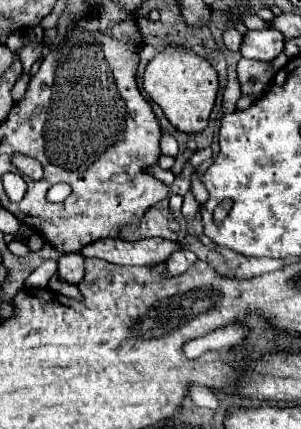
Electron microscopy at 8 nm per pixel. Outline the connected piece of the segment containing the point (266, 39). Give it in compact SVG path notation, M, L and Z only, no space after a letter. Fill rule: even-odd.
M277 29L265 31L247 31L241 45L241 55L245 59L257 61L273 61L279 53L283 53L283 33Z

